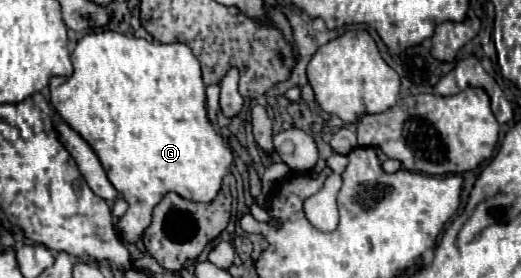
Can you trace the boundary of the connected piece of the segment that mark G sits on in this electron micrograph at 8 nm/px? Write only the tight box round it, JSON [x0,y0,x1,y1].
[50,30,232,244]

